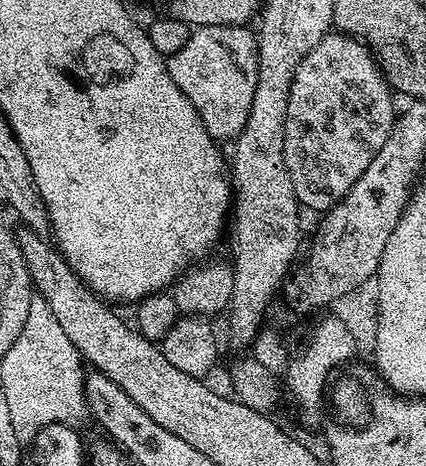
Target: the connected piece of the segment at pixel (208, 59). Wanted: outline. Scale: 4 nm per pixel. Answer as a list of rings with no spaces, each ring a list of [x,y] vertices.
[[[233,26],[196,27],[185,50],[166,57],[167,73],[177,82],[179,89],[193,102],[205,130],[216,142],[234,141],[249,122],[254,91],[257,90],[259,69],[259,42],[250,27]]]

